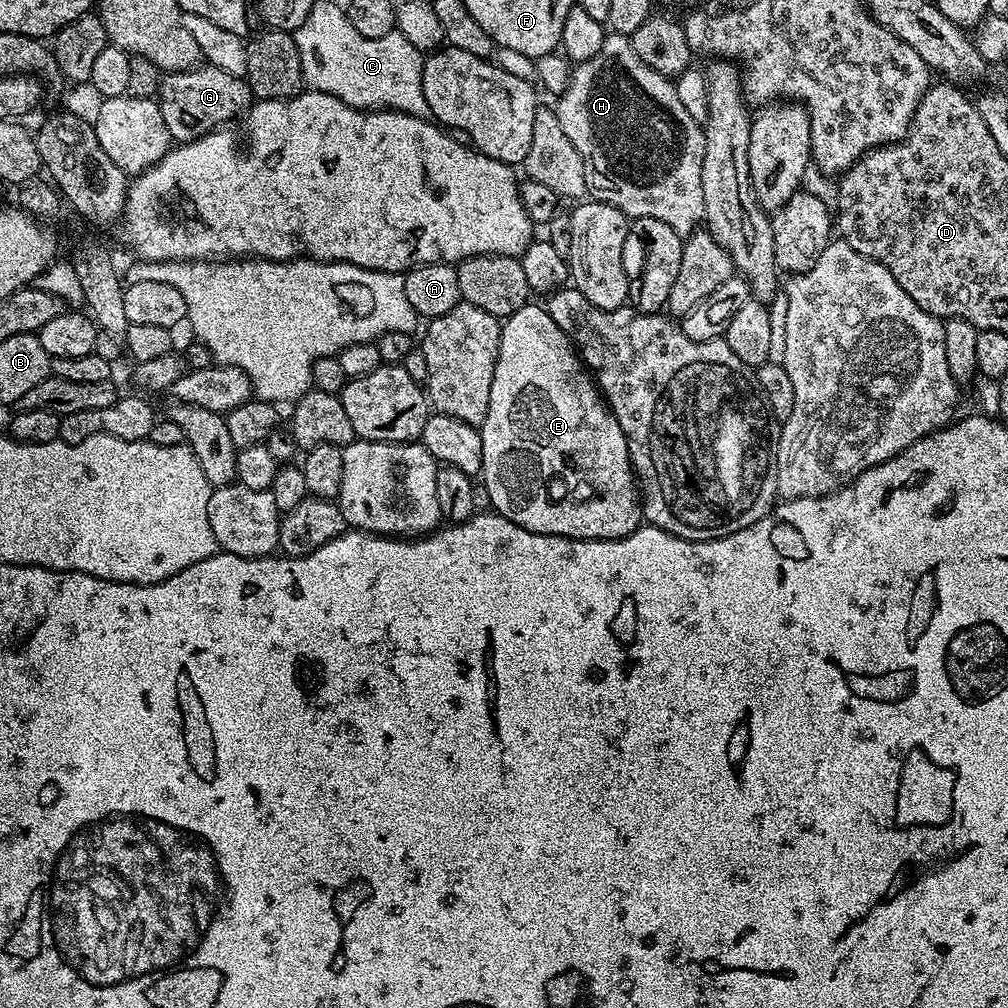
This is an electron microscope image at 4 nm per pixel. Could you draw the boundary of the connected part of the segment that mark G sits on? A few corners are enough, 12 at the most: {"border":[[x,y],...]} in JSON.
{"border":[[197,66],[167,73],[158,103],[173,141],[243,117],[245,77]]}

